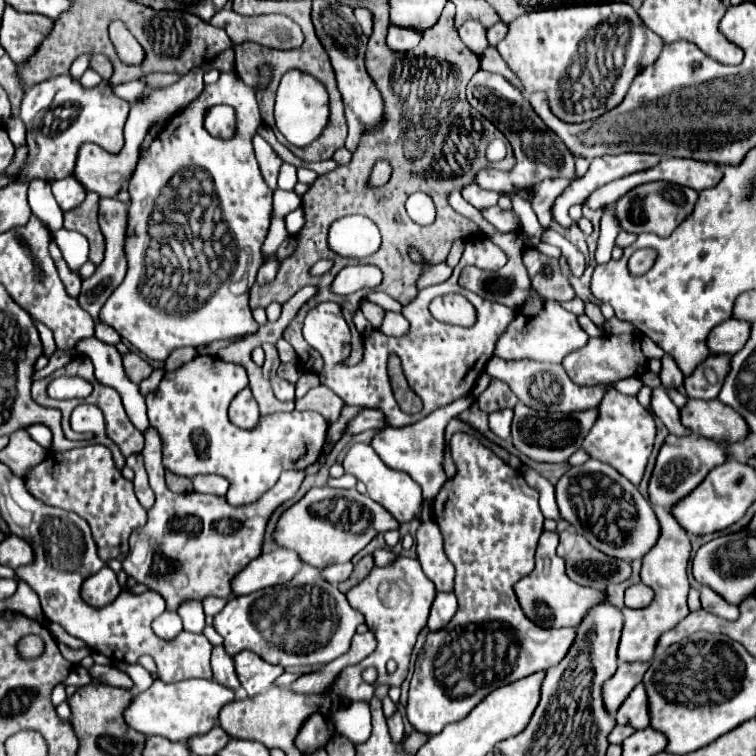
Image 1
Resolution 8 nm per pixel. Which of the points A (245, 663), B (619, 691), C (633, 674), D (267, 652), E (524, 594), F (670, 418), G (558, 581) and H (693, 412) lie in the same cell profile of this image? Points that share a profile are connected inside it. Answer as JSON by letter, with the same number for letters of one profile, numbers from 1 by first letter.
{"A":1,"B":2,"C":2,"D":3,"E":4,"F":5,"G":4,"H":6}

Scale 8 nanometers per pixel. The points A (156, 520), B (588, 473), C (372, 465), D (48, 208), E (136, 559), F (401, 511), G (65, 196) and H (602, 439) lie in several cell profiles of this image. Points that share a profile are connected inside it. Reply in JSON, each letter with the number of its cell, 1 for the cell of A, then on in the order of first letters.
{"A":1,"B":2,"C":3,"D":4,"E":1,"F":3,"G":5,"H":6}

